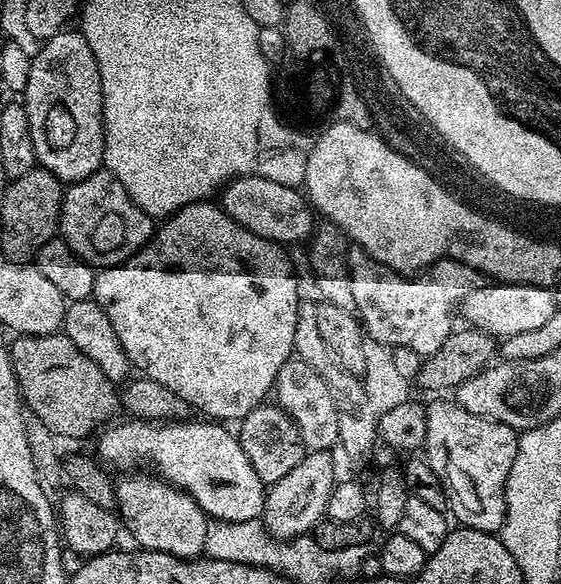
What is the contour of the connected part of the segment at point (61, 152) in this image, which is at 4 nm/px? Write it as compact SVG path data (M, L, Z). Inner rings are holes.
M63 28L45 39L39 54L30 59L31 71L24 91L28 128L32 128L32 148L36 148L37 165L55 175L62 184L79 182L92 176L103 165L104 132L102 131L102 85L100 68L88 40L77 29Z

